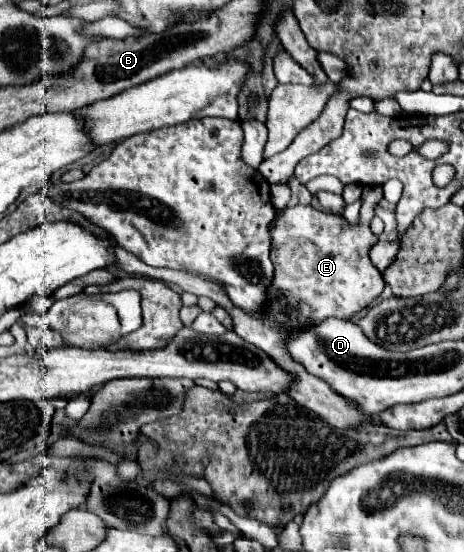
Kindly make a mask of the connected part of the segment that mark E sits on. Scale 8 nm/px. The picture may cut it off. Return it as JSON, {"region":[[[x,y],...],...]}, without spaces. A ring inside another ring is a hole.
{"region":[[[363,186],[361,195],[361,214],[359,222],[351,224],[341,214],[317,210],[313,206],[293,206],[283,208],[281,214],[273,220],[269,226],[271,234],[271,260],[275,266],[275,278],[267,290],[267,306],[263,306],[263,312],[255,318],[247,314],[245,310],[237,308],[229,298],[223,286],[187,274],[187,272],[175,272],[167,268],[153,268],[135,258],[131,252],[123,248],[115,248],[115,266],[121,268],[127,274],[135,276],[149,276],[163,282],[173,282],[181,290],[191,292],[195,296],[207,296],[221,308],[229,312],[233,318],[233,332],[239,334],[245,342],[251,342],[253,346],[265,350],[269,358],[283,370],[287,370],[293,376],[291,386],[287,388],[287,394],[303,408],[313,410],[317,416],[321,416],[325,422],[337,428],[353,428],[367,420],[351,402],[347,402],[343,396],[335,394],[321,378],[315,378],[309,374],[299,362],[295,362],[287,350],[285,342],[293,332],[307,330],[311,326],[317,326],[325,318],[341,318],[351,320],[359,310],[369,306],[381,292],[383,292],[383,276],[377,268],[373,268],[369,260],[369,250],[377,242],[377,236],[369,230],[369,222],[375,216],[375,204],[383,198],[383,186]]]}

